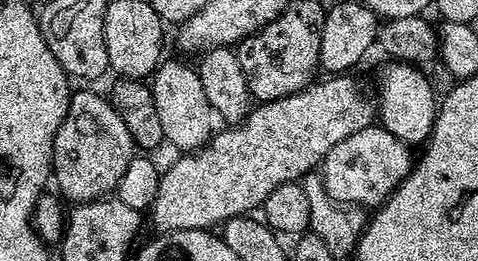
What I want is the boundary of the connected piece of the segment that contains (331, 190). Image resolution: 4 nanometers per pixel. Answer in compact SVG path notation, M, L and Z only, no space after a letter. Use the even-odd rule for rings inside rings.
M372 125L345 137L345 141L337 141L333 149L323 158L321 164L321 178L329 197L335 202L344 205L358 205L364 209L378 209L387 202L390 195L406 181L407 174L413 166L412 148L403 143L393 133L389 132L382 125Z

